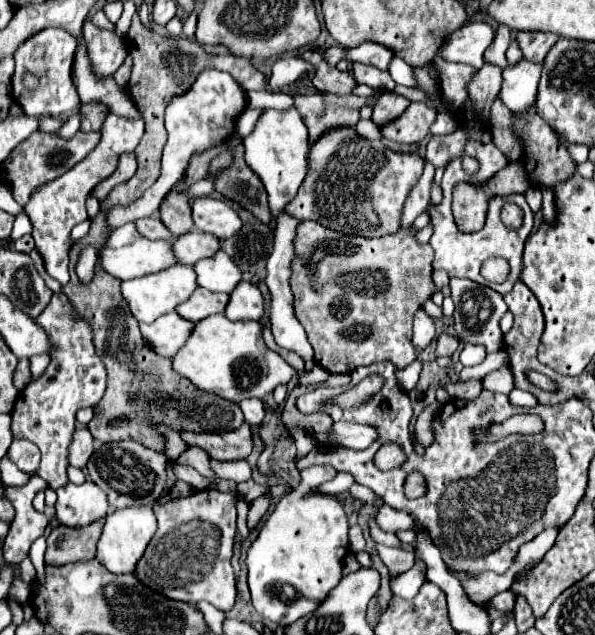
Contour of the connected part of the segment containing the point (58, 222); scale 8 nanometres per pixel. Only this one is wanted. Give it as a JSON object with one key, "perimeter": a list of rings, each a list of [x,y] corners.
{"perimeter":[[[110,113],[104,119],[104,137],[100,139],[100,143],[96,145],[94,151],[88,153],[88,157],[84,157],[80,163],[76,163],[72,169],[68,169],[64,175],[56,177],[56,181],[48,181],[44,185],[40,185],[38,189],[32,191],[30,201],[26,203],[26,213],[32,219],[34,225],[34,241],[36,241],[36,249],[40,251],[40,255],[44,257],[44,265],[46,271],[58,279],[62,285],[68,283],[68,249],[70,249],[70,231],[74,225],[82,223],[88,219],[86,213],[86,197],[88,193],[96,187],[96,183],[104,181],[106,177],[110,177],[116,169],[118,157],[122,153],[130,153],[136,149],[136,145],[140,143],[144,133],[144,121],[140,119],[126,119],[120,115]]]}

